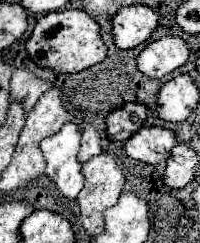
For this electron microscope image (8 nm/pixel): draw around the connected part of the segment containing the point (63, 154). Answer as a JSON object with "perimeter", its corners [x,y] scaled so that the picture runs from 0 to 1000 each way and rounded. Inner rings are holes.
{"perimeter":[[[320,510],[300,543],[200,584],[230,658],[230,724],[280,757],[290,798],[330,823],[380,823],[410,782],[400,667],[380,658],[410,535],[380,510]]]}

